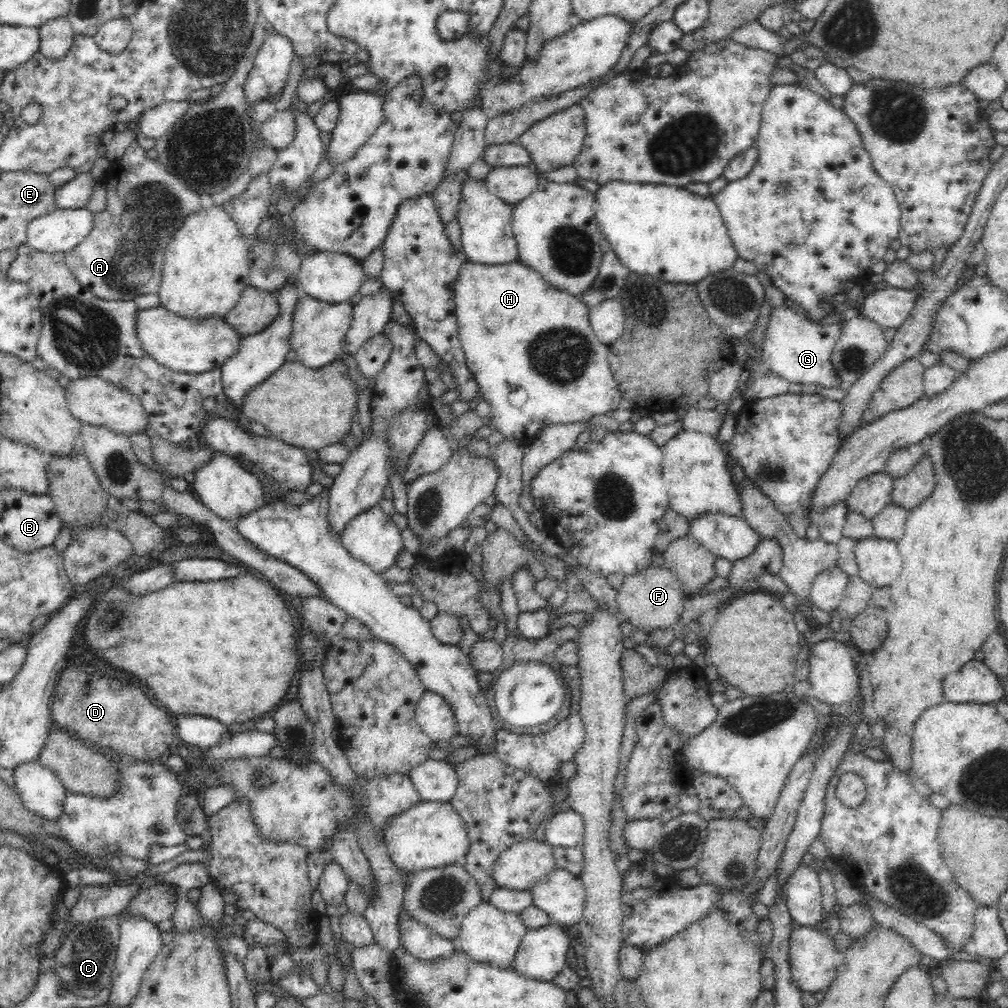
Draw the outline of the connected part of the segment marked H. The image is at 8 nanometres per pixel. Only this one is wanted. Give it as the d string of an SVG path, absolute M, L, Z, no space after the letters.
M518 259L506 262L506 264L480 264L479 262L466 260L460 266L458 273L453 288L458 336L461 340L466 365L472 371L483 399L487 400L491 407L488 417L492 420L491 426L495 430L500 430L505 438L517 438L520 443L525 444L529 439L534 438L536 432L540 428L544 428L546 424L568 424L570 422L589 421L596 414L608 415L608 410L616 410L618 408L618 402L620 402L620 398L623 396L618 390L616 380L612 377L612 371L610 370L610 365L608 365L609 345L600 342L594 334L588 320L590 308L580 301L578 297L546 283L540 272L530 268L530 266L526 266Z

